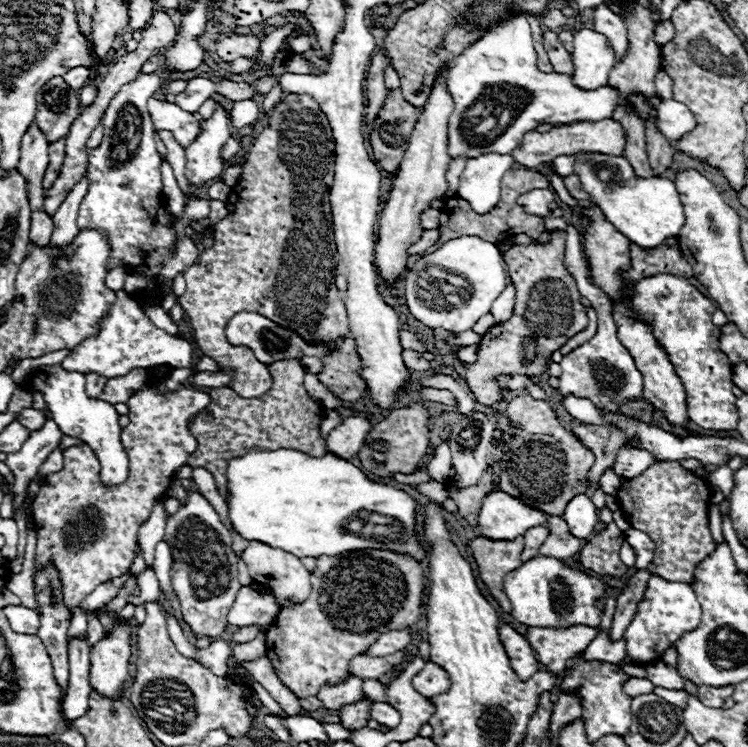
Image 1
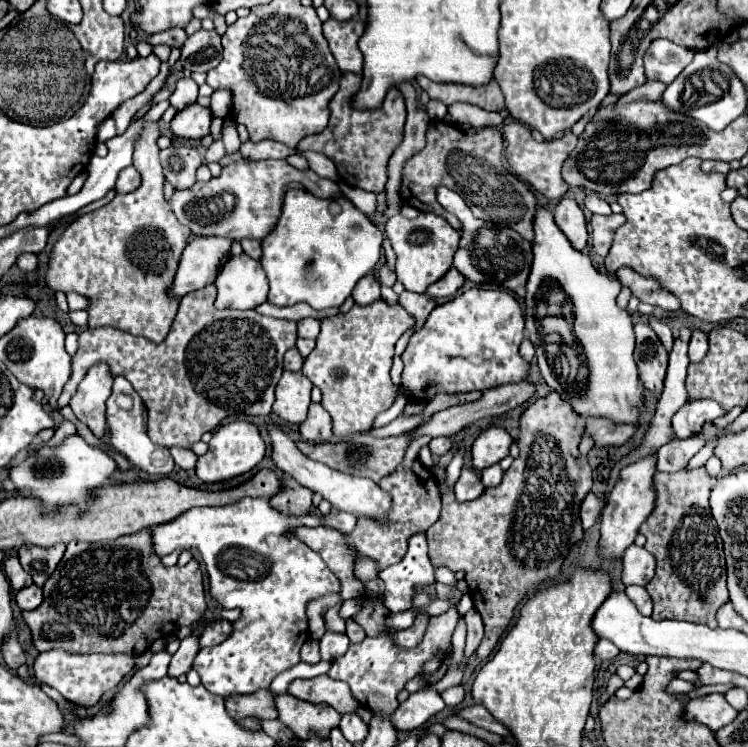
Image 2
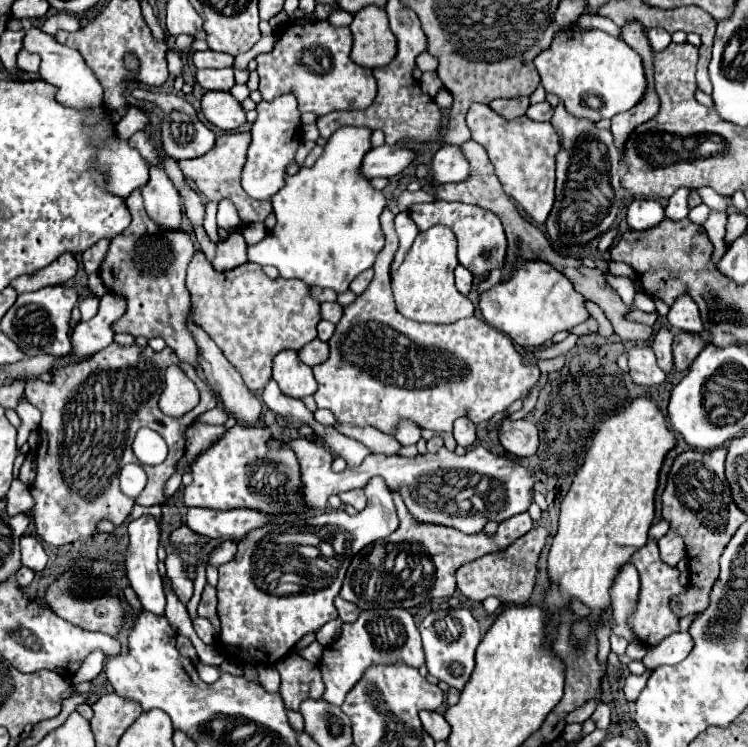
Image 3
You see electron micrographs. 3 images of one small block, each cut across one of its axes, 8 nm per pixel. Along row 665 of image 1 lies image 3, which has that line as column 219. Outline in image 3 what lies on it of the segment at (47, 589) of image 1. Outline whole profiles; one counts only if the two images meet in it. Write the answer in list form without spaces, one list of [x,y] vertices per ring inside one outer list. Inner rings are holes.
[[[206,50],[206,52],[196,52],[192,56],[192,62],[196,68],[228,68],[228,66],[232,66],[234,58],[224,52]]]

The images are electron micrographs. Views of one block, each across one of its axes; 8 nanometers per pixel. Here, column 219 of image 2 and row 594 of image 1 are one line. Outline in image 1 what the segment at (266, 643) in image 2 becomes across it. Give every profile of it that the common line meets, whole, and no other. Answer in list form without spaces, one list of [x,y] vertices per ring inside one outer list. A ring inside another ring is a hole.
[[[536,556],[534,560],[524,562],[520,568],[512,570],[504,578],[504,590],[508,600],[512,602],[512,616],[526,626],[574,626],[600,624],[602,610],[598,608],[598,600],[602,598],[606,586],[584,572],[572,570],[562,564],[558,558]],[[650,576],[644,600],[624,634],[628,638],[628,662],[644,664],[660,660],[668,644],[676,642],[682,636],[682,632],[692,630],[700,622],[700,616],[702,616],[700,602],[688,584],[670,582],[660,576]]]

